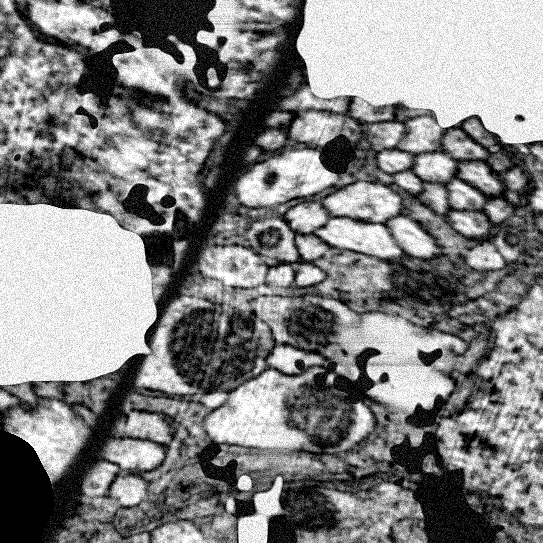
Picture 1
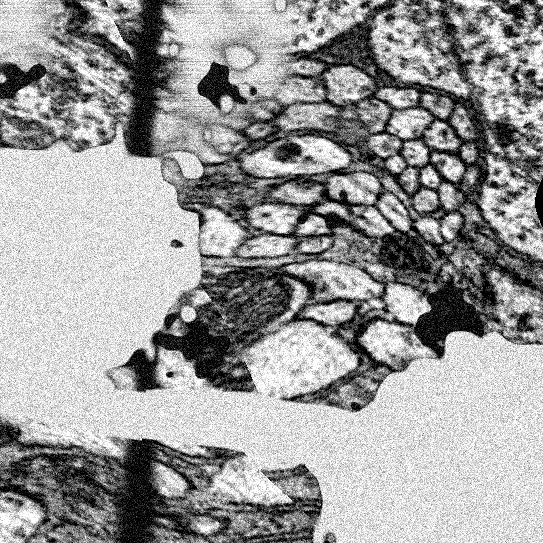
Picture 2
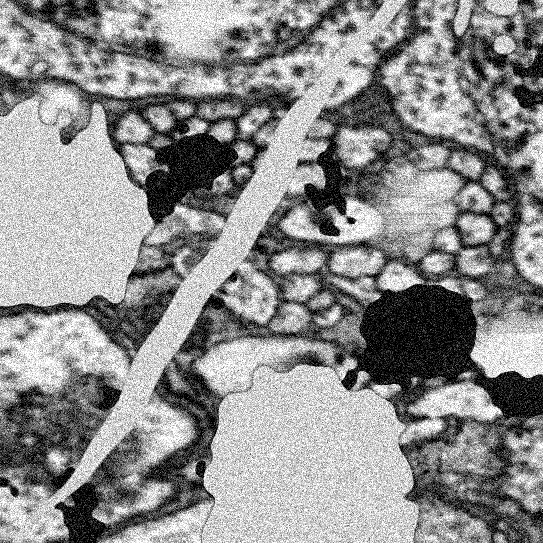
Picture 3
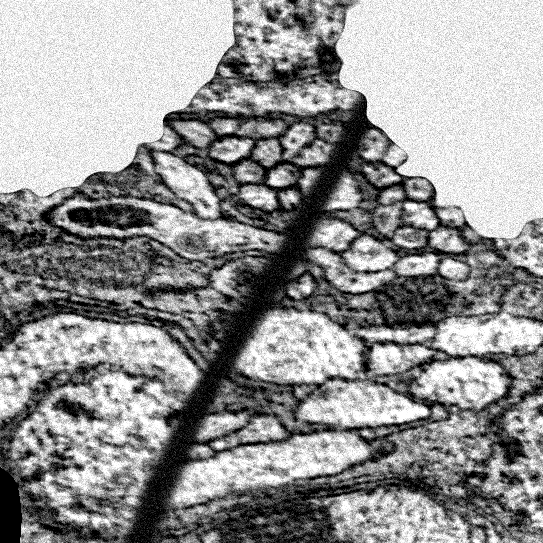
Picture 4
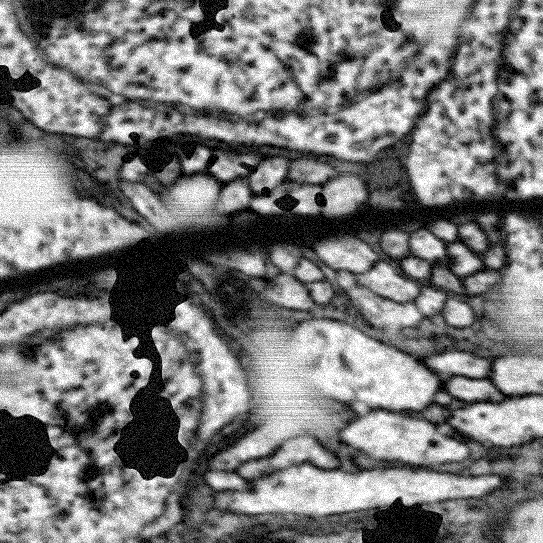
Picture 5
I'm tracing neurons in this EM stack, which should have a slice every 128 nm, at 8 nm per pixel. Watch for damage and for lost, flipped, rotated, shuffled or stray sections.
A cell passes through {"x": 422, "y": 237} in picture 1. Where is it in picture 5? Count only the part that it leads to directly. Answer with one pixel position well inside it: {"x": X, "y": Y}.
{"x": 385, "y": 281}

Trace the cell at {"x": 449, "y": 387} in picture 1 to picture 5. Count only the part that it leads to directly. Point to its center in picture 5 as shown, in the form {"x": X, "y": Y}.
{"x": 518, "y": 421}

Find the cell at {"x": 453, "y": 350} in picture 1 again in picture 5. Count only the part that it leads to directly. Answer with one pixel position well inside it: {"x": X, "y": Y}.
{"x": 514, "y": 375}

